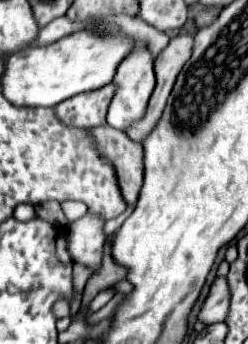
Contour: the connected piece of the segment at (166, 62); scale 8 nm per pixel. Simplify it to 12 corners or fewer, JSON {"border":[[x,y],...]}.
{"border":[[191,35],[173,37],[155,57],[157,87],[147,119],[127,135],[143,141],[159,121],[183,65],[193,53]]}

